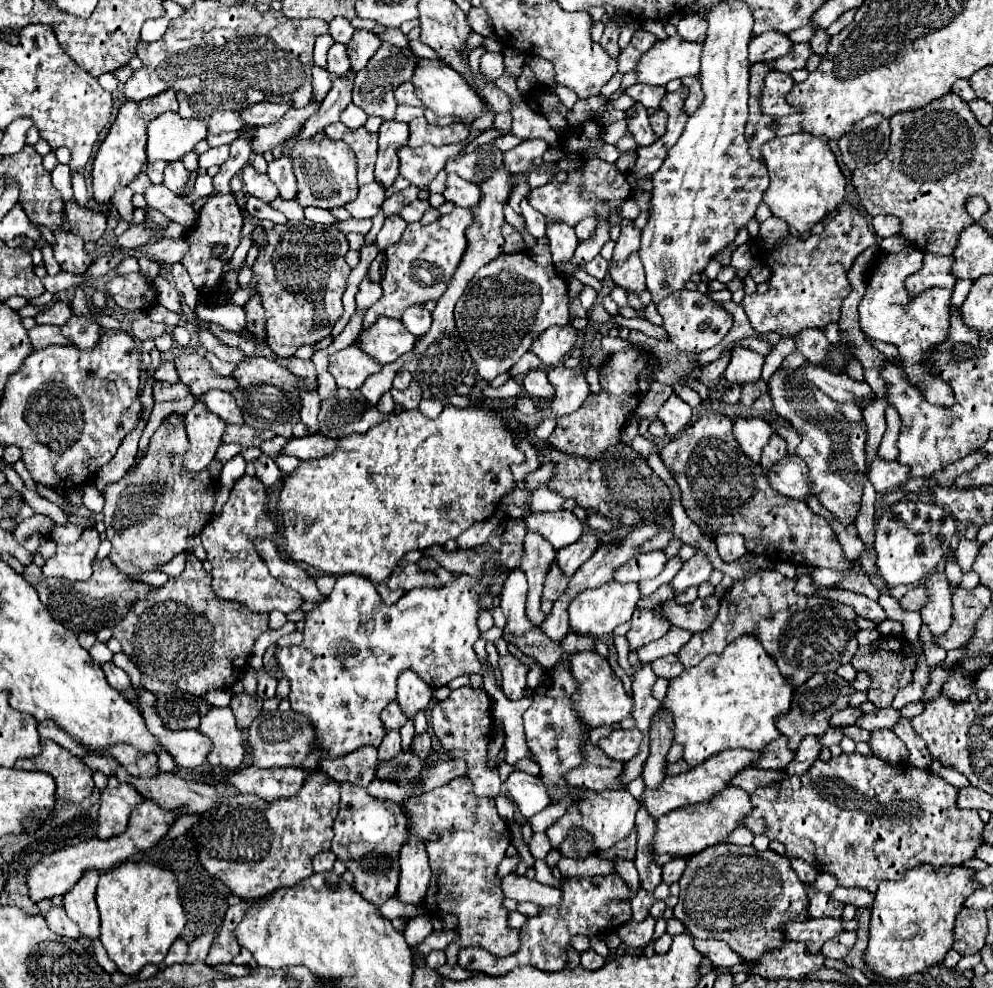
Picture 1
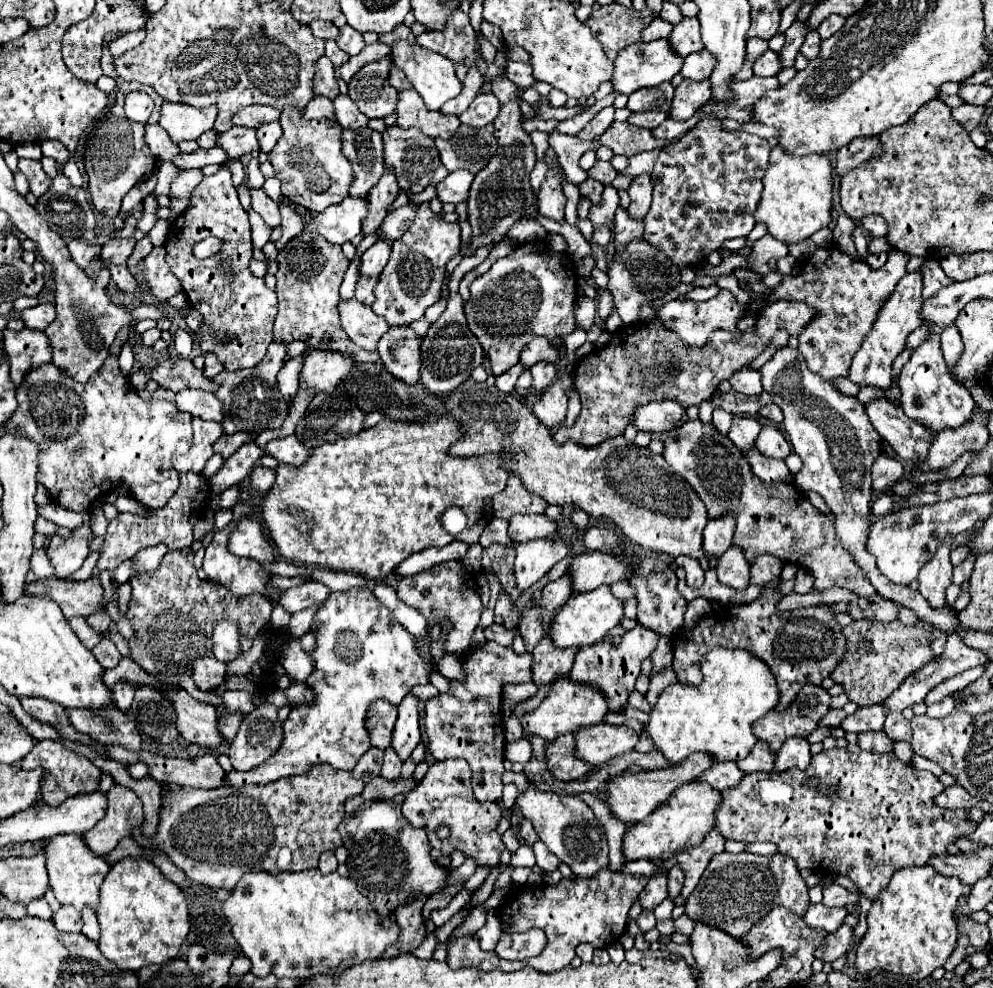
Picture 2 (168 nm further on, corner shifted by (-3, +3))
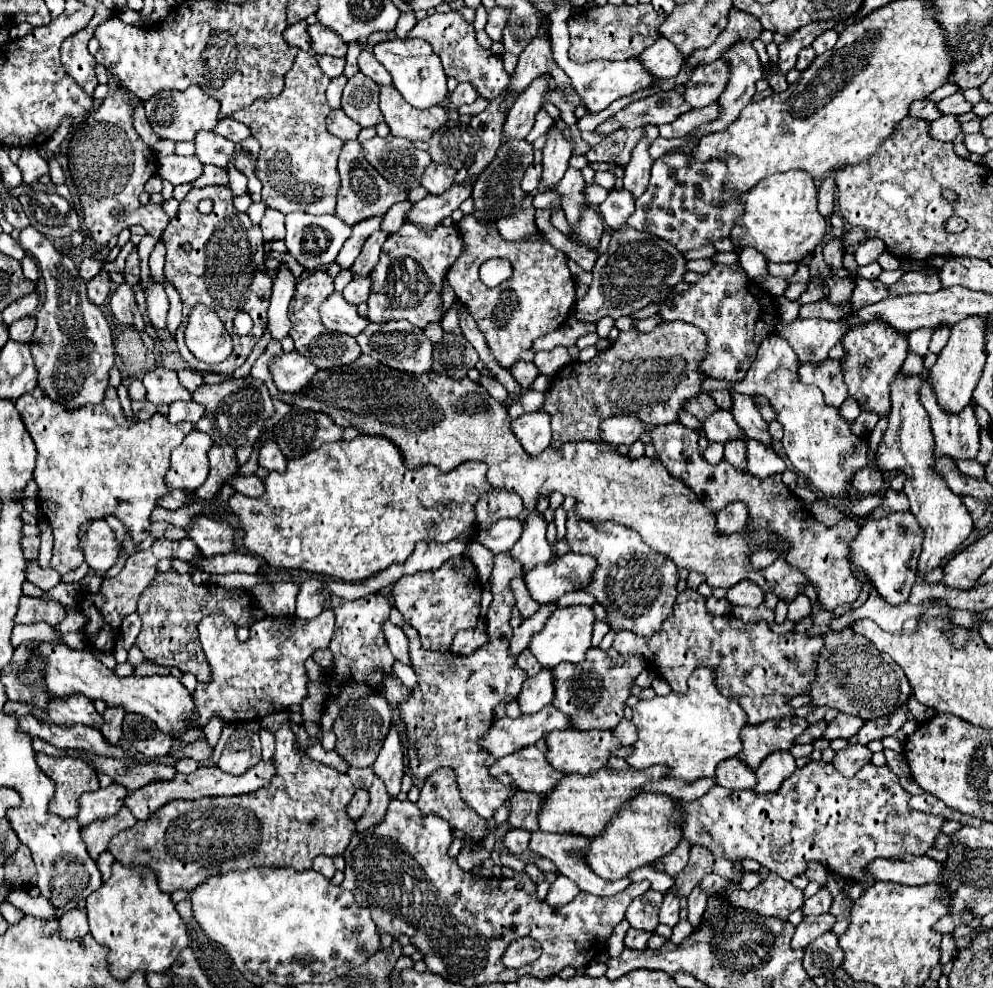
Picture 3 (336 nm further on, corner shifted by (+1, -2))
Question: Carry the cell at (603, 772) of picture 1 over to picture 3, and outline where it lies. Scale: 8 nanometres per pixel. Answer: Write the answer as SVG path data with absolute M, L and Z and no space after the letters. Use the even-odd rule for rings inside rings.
M539 740L535 746L527 746L515 754L499 758L493 766L489 766L489 772L491 776L507 772L513 776L513 786L519 790L543 794L551 792L565 776L547 762L547 744L543 740Z

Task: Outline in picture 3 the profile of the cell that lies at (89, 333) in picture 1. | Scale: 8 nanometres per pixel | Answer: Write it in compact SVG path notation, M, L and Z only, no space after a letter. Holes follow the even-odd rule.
M33 226L21 230L21 248L37 260L41 276L45 280L45 302L37 310L37 328L31 340L31 354L39 370L39 386L63 402L69 410L85 404L99 404L103 400L105 388L109 384L109 370L115 360L113 336L109 322L105 320L99 306L87 298L85 280L79 276L75 262L59 252L49 238L39 234Z

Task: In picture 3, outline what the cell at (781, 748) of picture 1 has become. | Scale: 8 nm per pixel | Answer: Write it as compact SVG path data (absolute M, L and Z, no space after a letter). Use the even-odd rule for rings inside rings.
M729 758L727 762L721 762L715 778L719 786L729 790L753 788L757 784L755 772L745 762L739 762L739 758Z

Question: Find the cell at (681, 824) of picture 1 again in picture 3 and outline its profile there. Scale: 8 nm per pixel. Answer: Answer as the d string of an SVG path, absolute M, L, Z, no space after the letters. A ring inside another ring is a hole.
M641 792L623 806L623 810L615 816L615 822L611 822L601 836L593 838L593 844L587 850L587 864L605 880L625 878L629 870L647 866L679 846L683 840L683 814L683 804L667 794Z

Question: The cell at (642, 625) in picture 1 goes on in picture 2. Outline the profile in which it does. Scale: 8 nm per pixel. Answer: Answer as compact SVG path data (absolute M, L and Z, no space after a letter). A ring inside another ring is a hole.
M637 625L635 629L623 635L619 645L613 645L609 641L599 641L597 645L583 647L577 651L569 677L573 677L575 683L593 685L595 689L599 689L603 695L607 695L609 713L619 713L627 705L627 697L635 687L635 681L641 673L641 663L653 653L653 649L657 647L657 641L659 641L657 633L651 633L649 629L643 629L641 625Z

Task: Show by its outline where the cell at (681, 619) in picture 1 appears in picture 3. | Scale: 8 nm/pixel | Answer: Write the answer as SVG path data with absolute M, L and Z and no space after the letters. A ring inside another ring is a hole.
M569 512L565 538L573 552L597 558L595 578L585 592L595 594L597 602L607 608L611 628L649 638L673 616L673 602L677 598L675 586L679 580L677 566L669 558L663 558L663 554L651 550L635 530L627 530L615 522L583 522Z

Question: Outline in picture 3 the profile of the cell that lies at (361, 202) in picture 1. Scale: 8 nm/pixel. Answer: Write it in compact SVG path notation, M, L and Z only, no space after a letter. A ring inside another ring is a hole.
M289 212L285 216L285 228L287 228L287 236L285 236L287 250L305 270L323 268L323 266L335 262L343 242L351 236L351 230L353 230L347 222L343 222L335 214L311 216L311 214L303 214L303 212Z

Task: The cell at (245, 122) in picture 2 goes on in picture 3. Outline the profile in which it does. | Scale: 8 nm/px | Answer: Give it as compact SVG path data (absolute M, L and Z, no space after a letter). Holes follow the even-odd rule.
M221 118L219 124L215 126L215 132L223 134L225 138L231 138L231 142L235 142L235 144L239 144L251 136L251 130L245 124L237 122L235 118Z

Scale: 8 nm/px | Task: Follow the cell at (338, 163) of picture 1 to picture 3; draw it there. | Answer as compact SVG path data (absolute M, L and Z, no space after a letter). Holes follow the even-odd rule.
M301 50L293 68L287 72L285 90L277 98L255 100L249 108L233 114L233 118L251 128L251 136L261 144L255 176L263 182L261 196L267 208L281 210L283 214L291 210L309 212L313 216L335 214L341 186L337 156L343 140L325 128L325 118L331 110L325 98L329 80L331 78L319 70L315 56Z

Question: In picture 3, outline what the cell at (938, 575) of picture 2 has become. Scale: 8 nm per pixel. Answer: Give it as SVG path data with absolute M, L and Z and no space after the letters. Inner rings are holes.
M897 374L893 386L891 386L891 414L889 414L889 426L883 434L883 440L879 444L879 450L875 454L875 462L879 468L897 468L905 472L907 480L903 486L903 492L907 494L911 502L911 512L925 528L925 540L923 540L923 552L919 556L919 570L917 570L917 582L925 582L927 572L937 568L945 556L951 556L959 544L973 532L973 520L965 504L961 502L961 496L955 496L951 490L947 490L947 484L931 470L931 458L933 458L933 434L929 426L929 418L925 408L919 404L919 382L921 376L903 378Z

